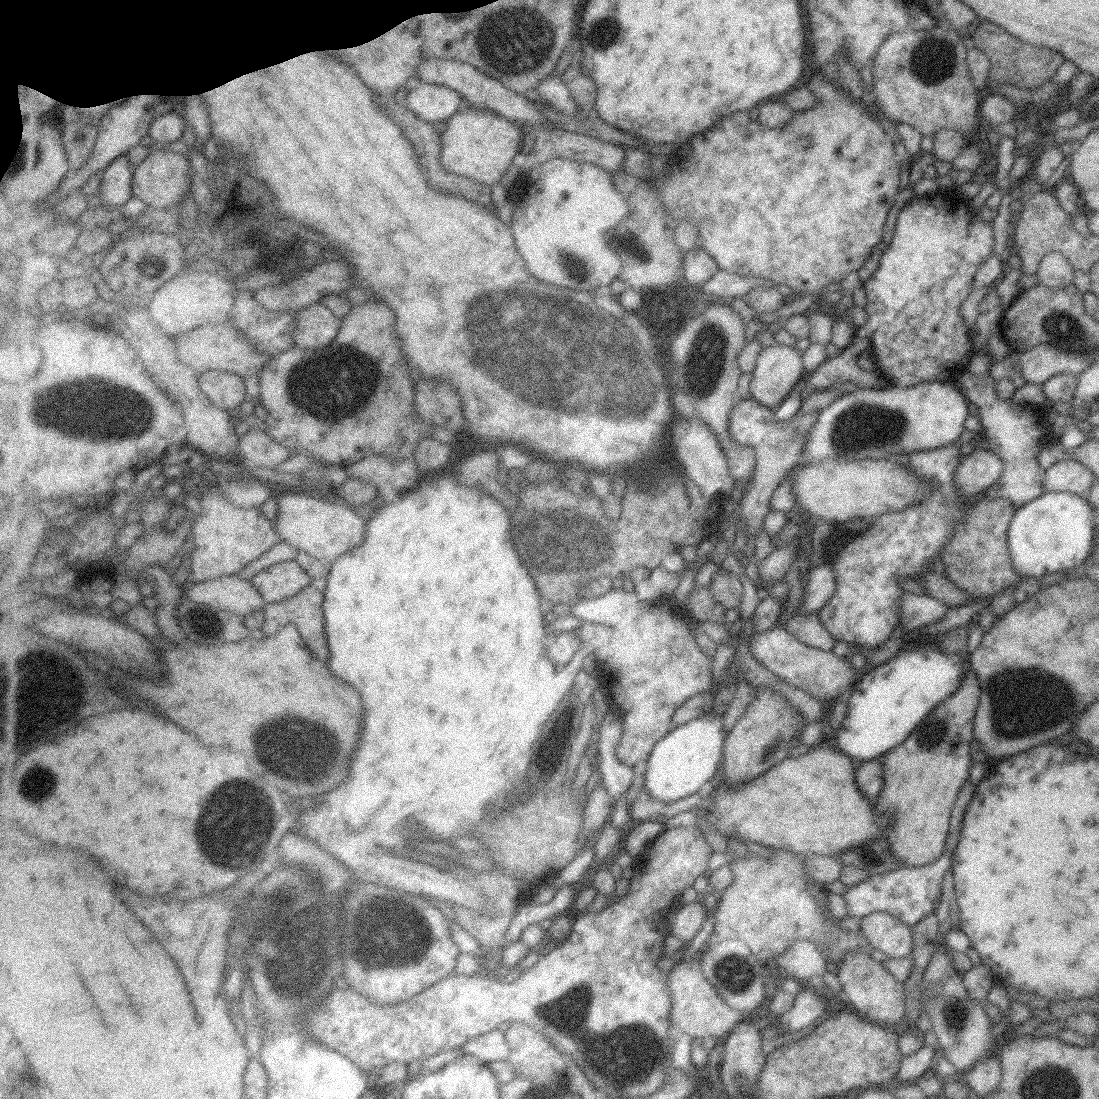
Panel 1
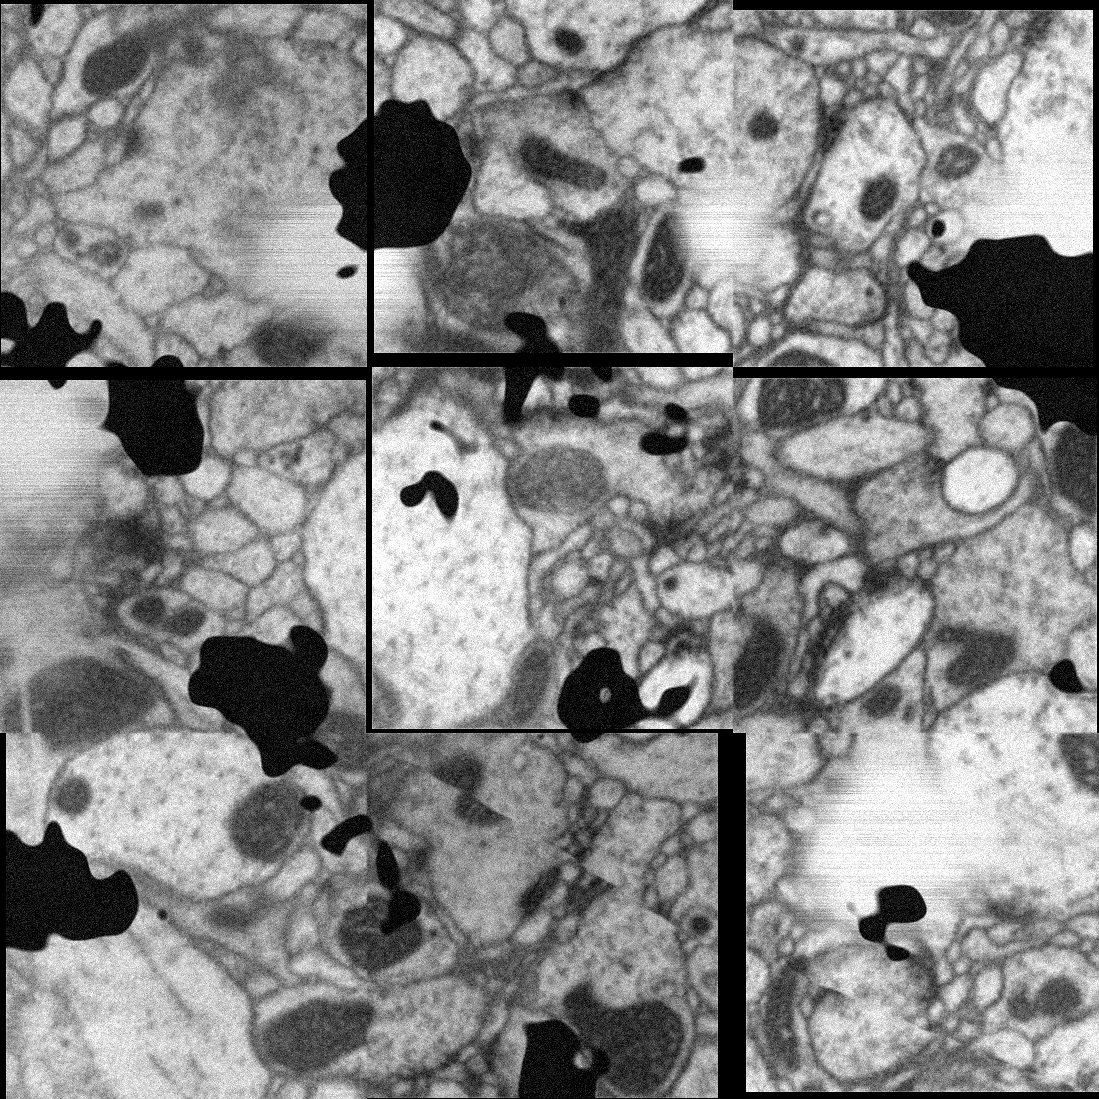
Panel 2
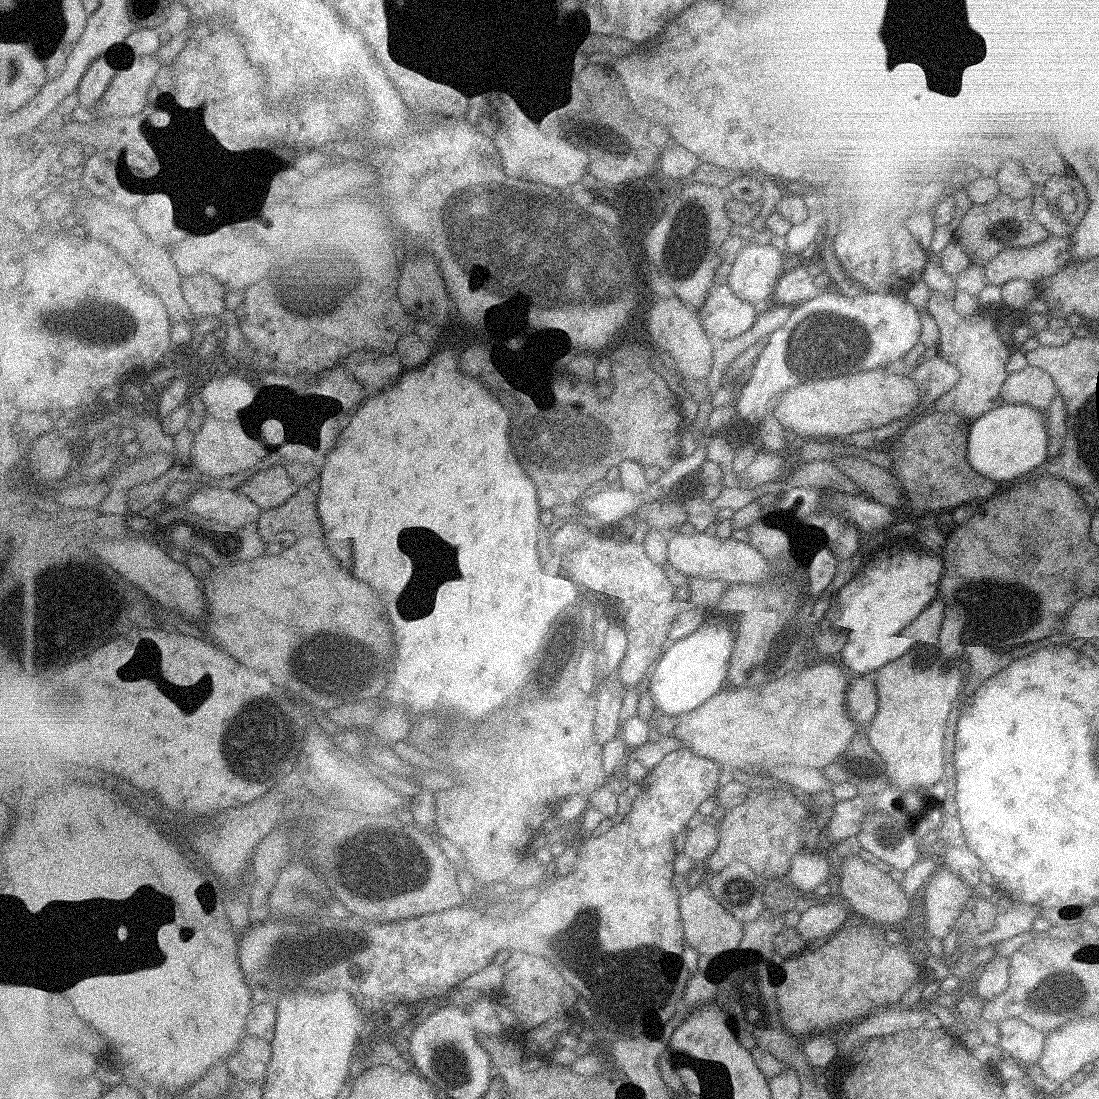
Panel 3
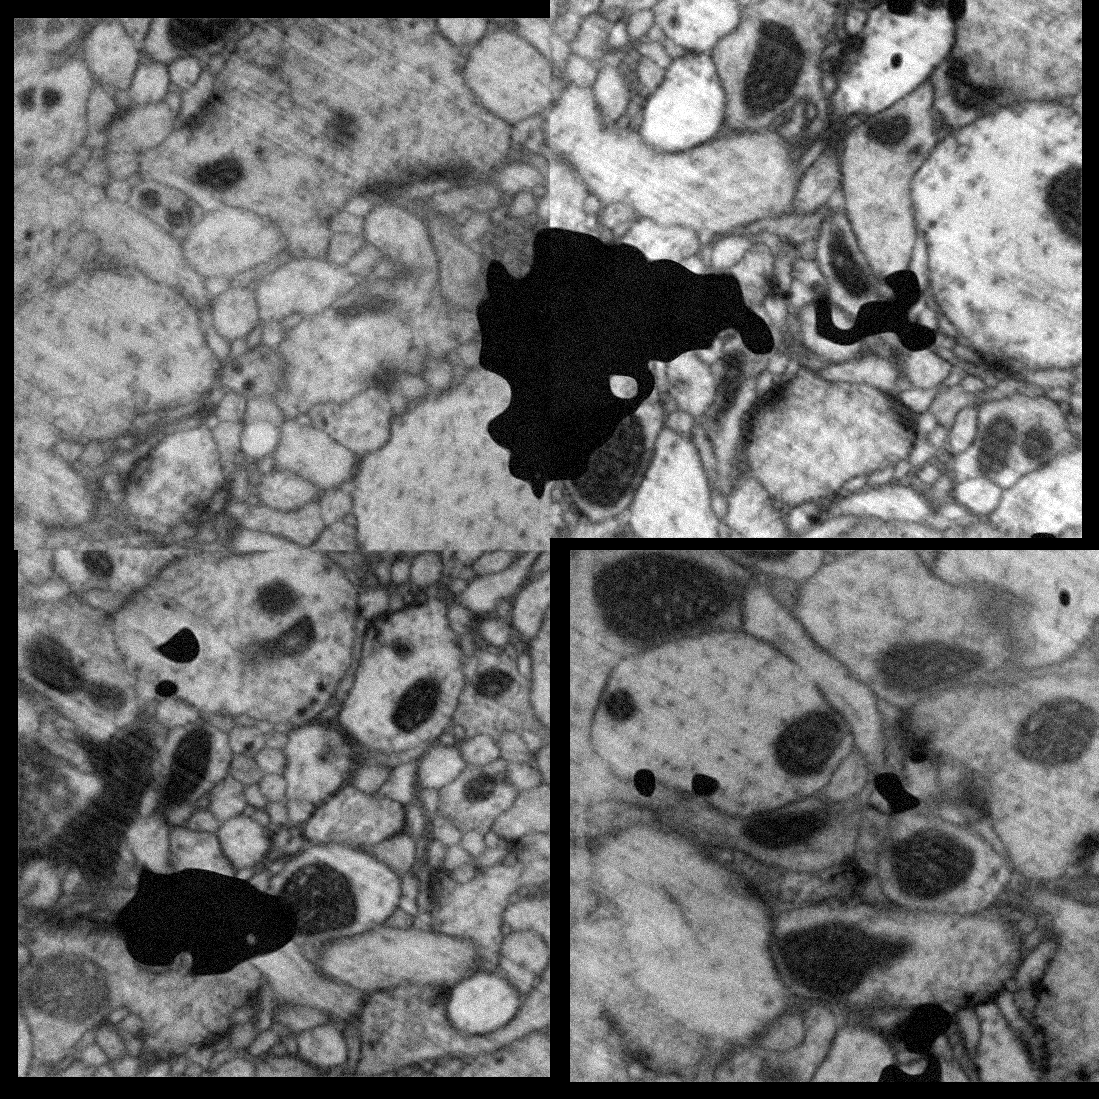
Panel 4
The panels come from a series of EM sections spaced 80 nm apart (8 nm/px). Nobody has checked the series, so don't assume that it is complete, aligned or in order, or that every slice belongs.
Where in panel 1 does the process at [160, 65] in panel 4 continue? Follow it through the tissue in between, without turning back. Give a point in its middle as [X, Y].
[116, 190]

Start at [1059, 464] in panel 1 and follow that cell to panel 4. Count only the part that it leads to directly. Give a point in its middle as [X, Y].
[522, 956]

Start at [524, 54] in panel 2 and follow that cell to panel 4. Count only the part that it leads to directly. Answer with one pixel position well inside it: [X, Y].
[37, 557]

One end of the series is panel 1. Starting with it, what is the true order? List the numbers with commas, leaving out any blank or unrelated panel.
1, 3, 2, 4

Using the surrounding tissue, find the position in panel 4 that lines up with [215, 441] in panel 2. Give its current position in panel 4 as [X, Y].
[271, 398]

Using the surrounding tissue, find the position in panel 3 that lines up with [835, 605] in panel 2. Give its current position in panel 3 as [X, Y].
[852, 563]

